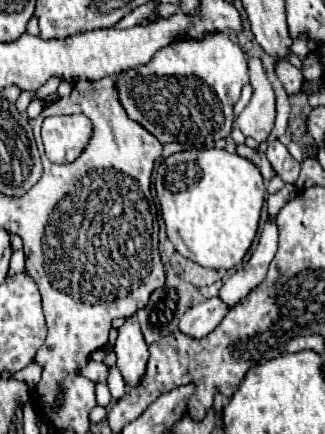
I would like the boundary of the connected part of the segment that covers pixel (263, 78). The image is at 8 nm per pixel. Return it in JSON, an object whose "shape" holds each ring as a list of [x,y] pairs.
{"shape":[[[259,58],[249,60],[253,98],[237,116],[237,126],[245,136],[265,142],[275,122],[275,94]]]}

